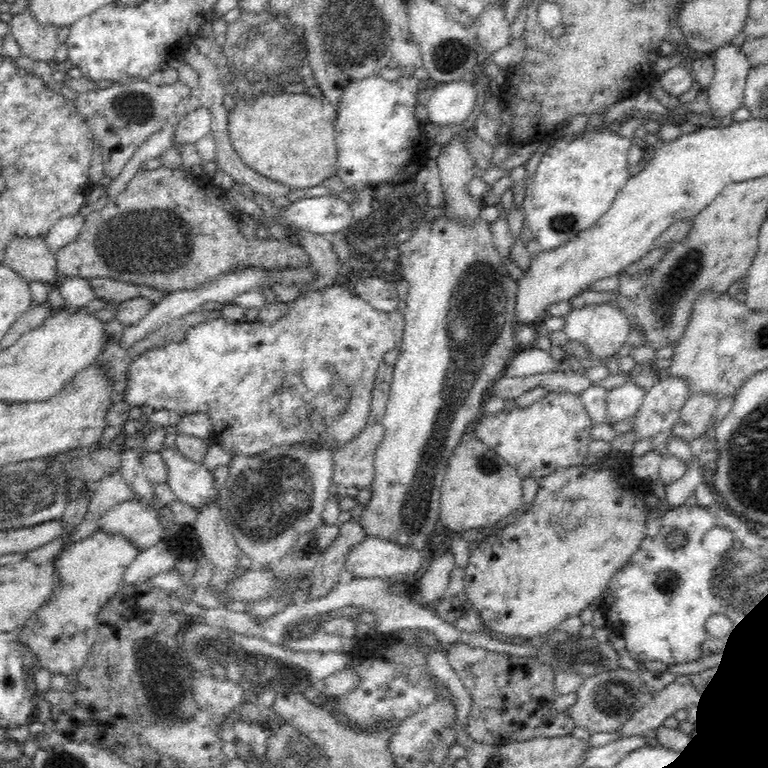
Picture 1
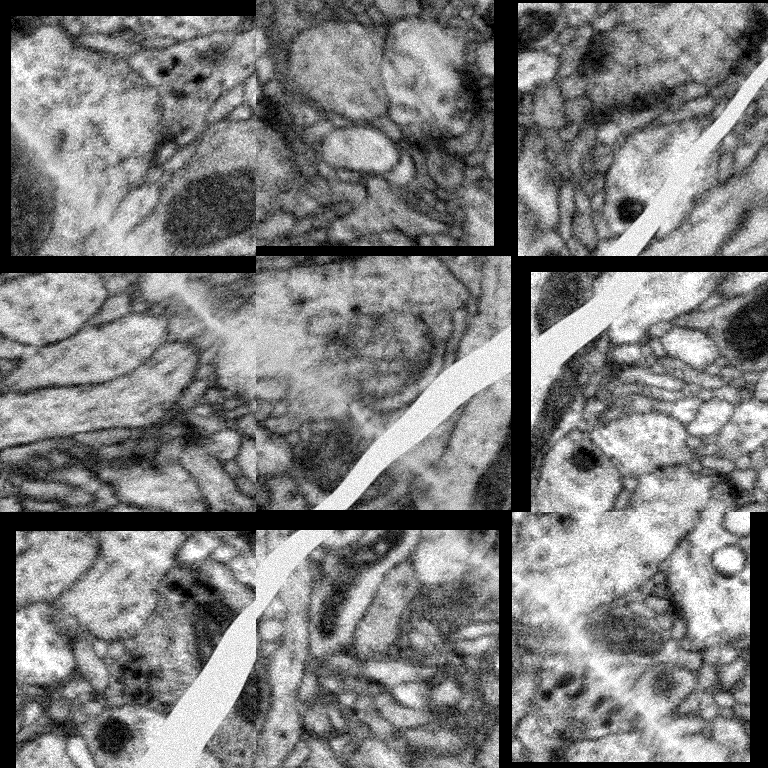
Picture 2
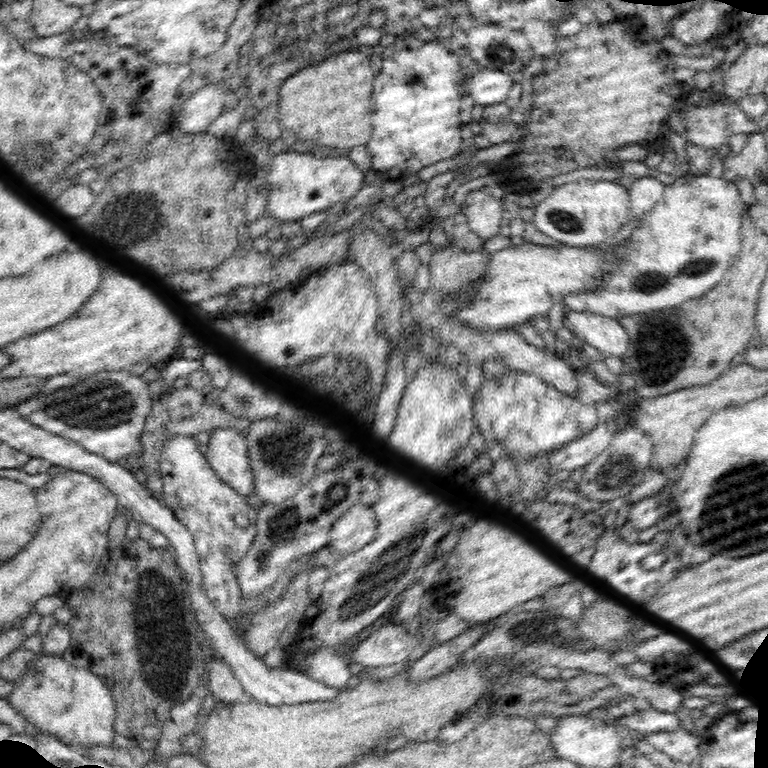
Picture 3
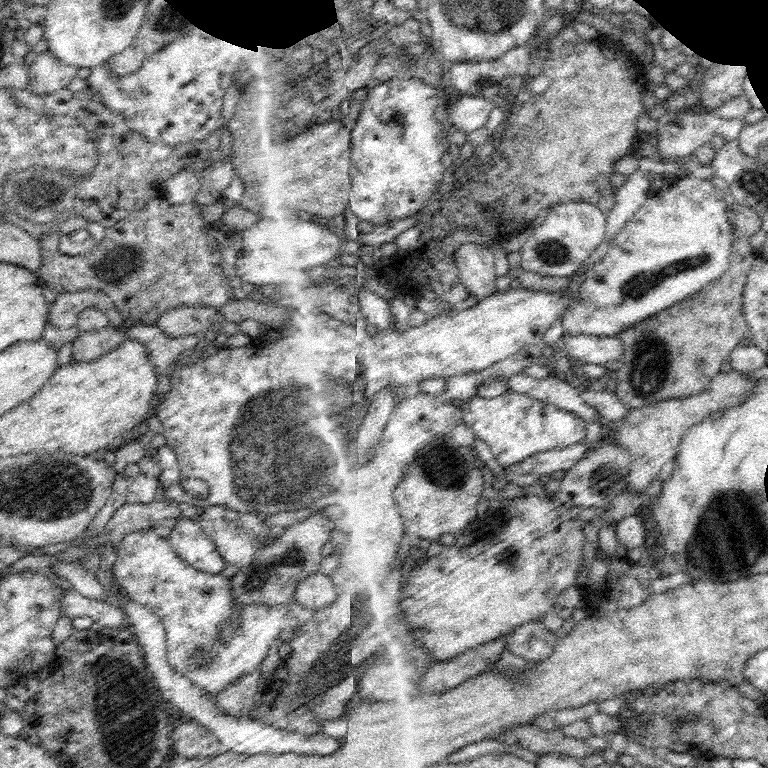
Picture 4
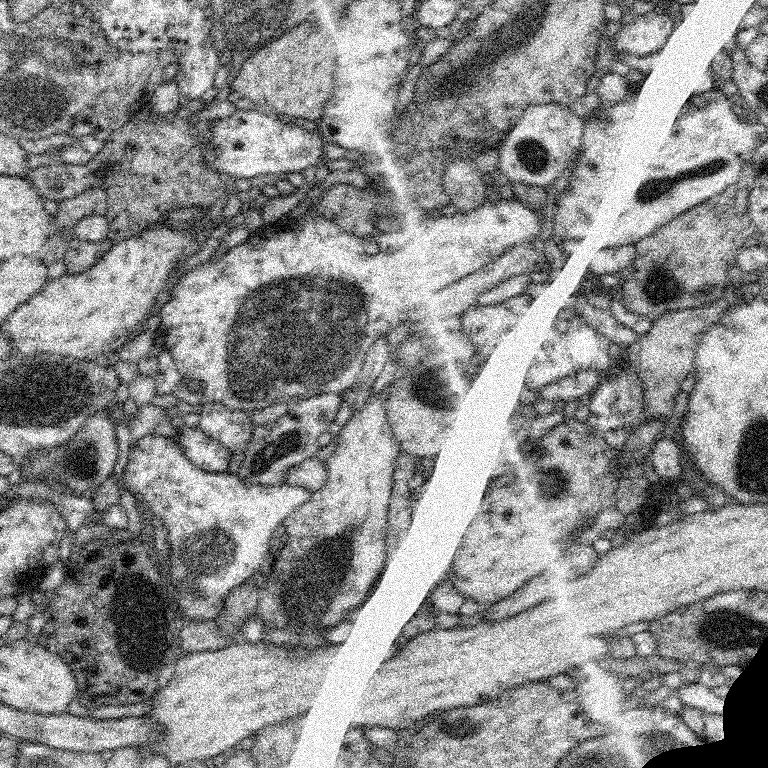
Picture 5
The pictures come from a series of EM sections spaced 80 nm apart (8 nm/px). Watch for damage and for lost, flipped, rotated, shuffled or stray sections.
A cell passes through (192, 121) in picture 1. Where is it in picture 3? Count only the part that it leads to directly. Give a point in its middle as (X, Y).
(197, 114)

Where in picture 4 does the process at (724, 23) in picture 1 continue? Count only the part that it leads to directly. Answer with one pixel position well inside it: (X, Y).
(724, 79)

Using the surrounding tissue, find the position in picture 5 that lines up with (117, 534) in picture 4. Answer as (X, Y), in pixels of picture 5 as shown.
(122, 438)

